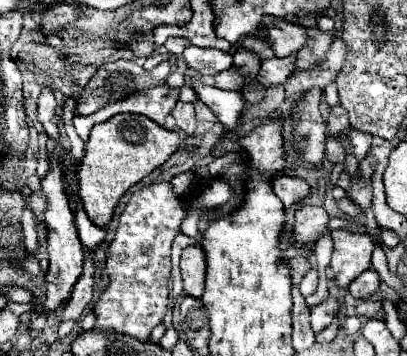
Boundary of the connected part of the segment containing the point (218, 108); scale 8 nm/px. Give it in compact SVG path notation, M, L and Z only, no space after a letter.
M200 75L190 77L190 87L194 89L196 97L214 111L214 115L220 119L220 123L226 129L236 127L236 123L244 111L244 99L238 91L222 91L222 89L210 87L202 81Z

